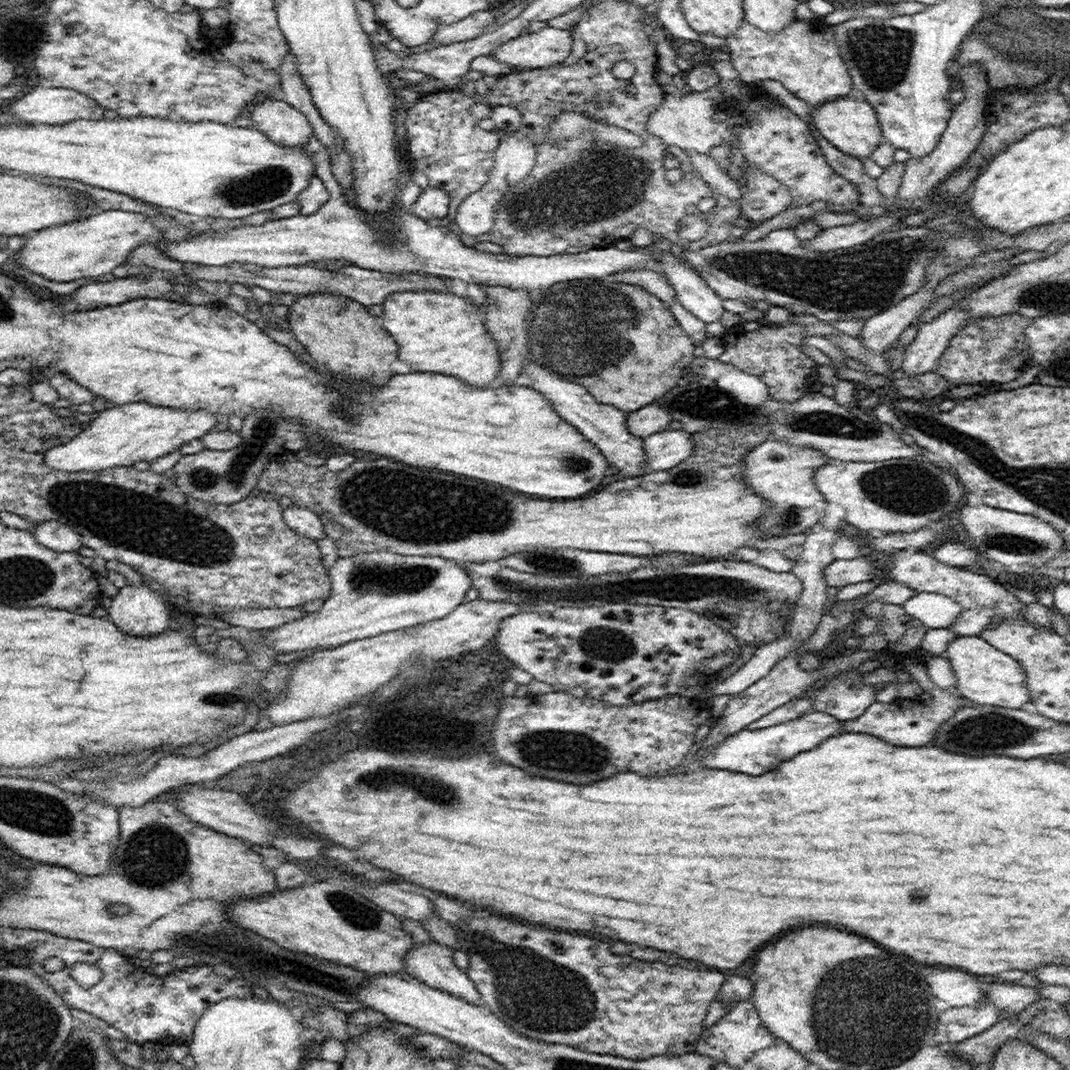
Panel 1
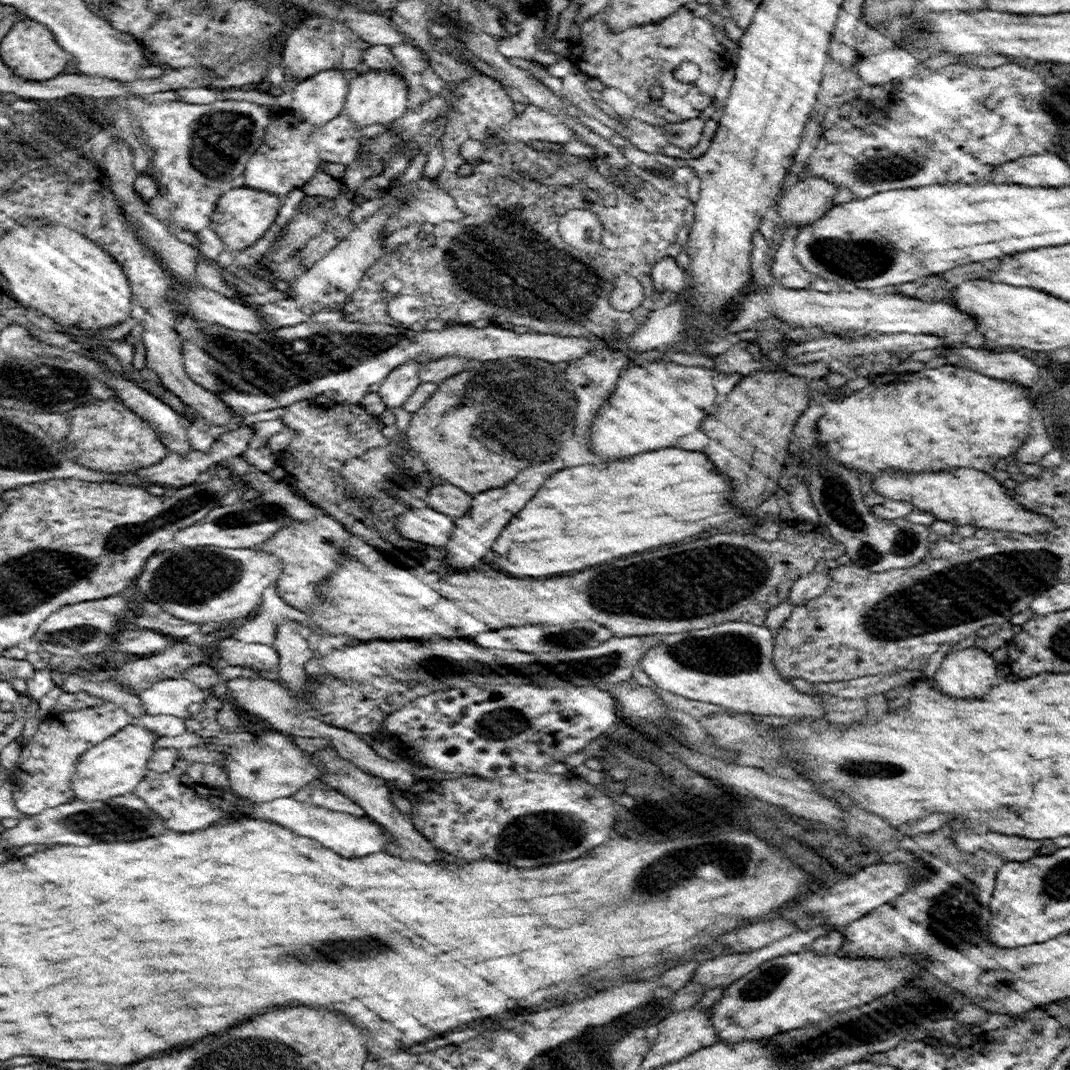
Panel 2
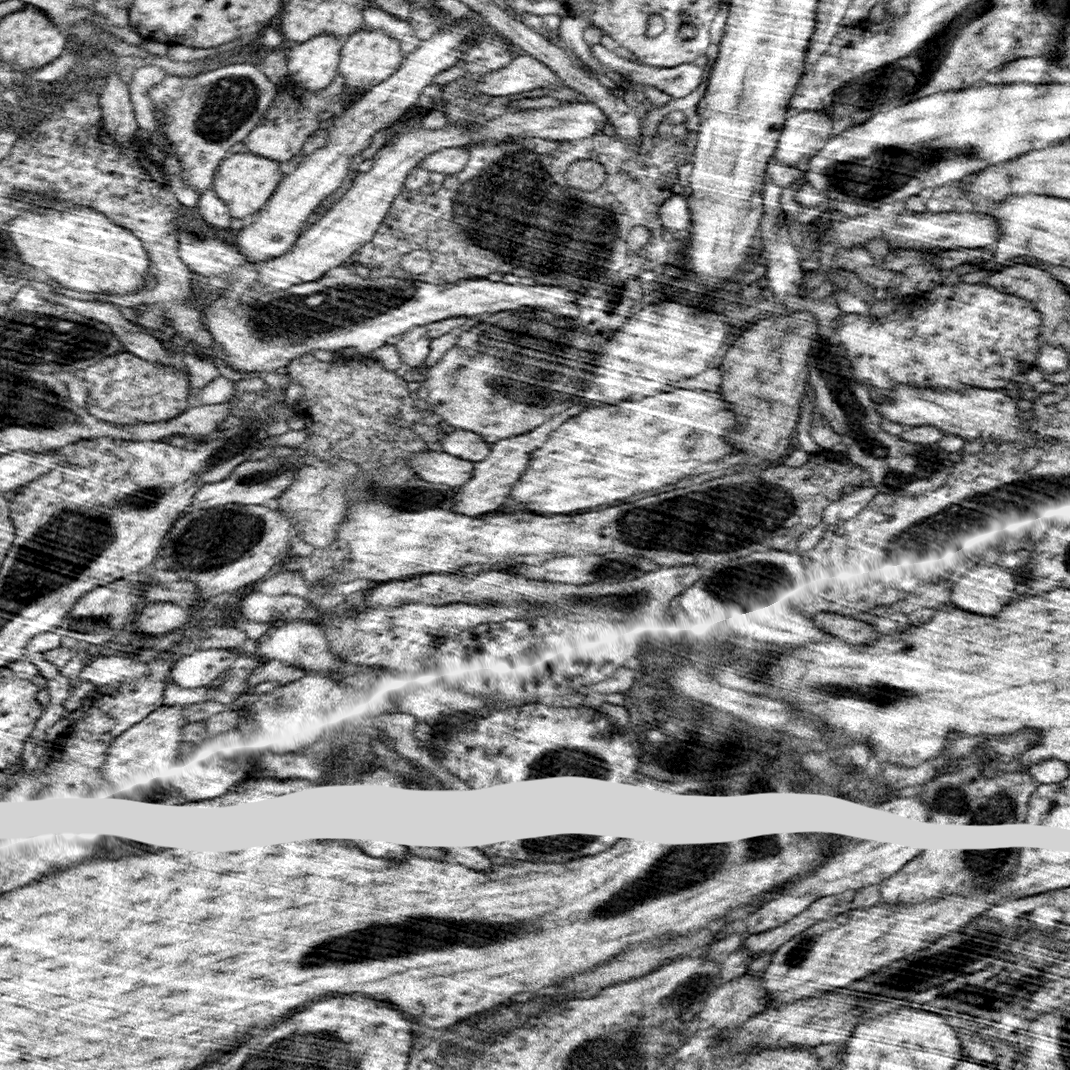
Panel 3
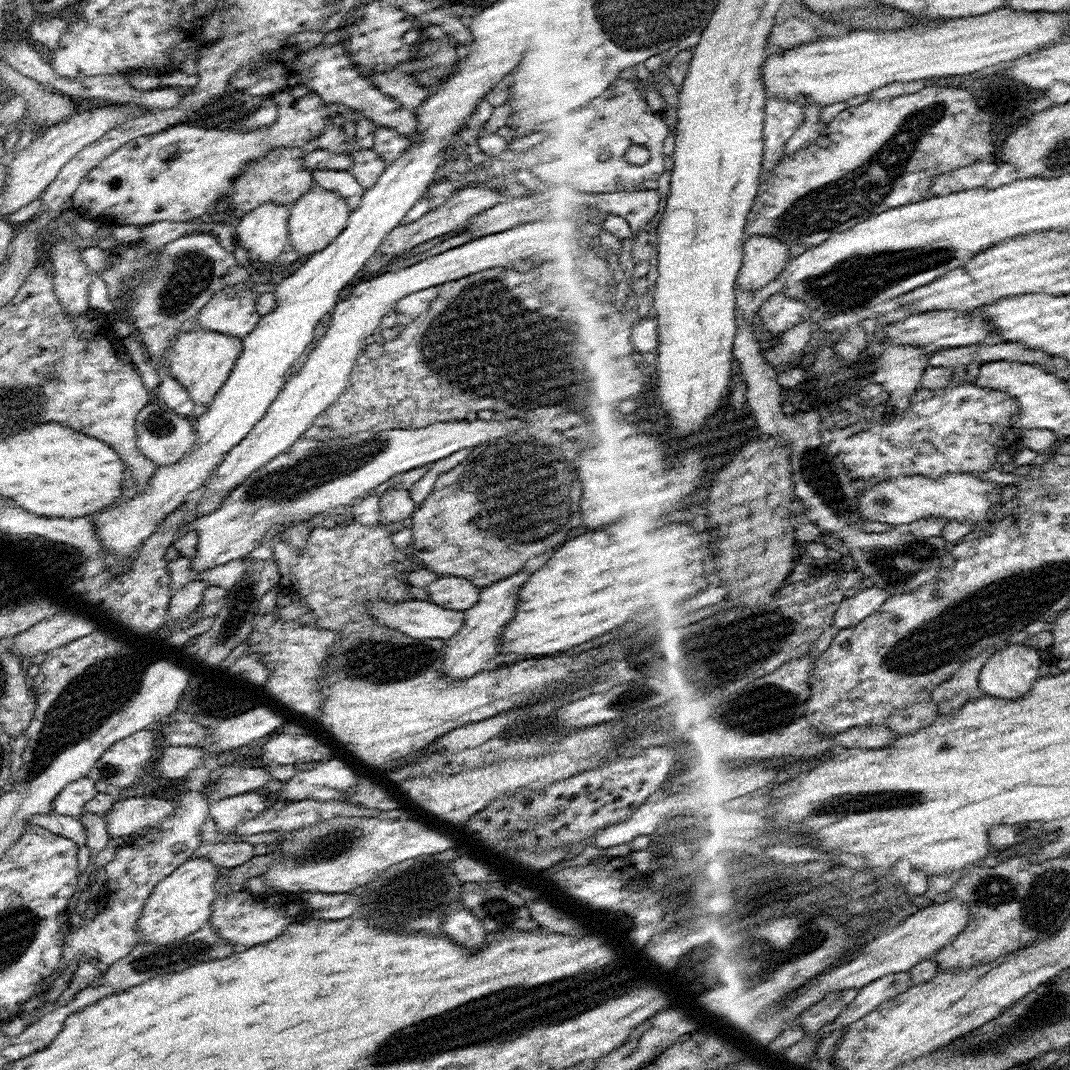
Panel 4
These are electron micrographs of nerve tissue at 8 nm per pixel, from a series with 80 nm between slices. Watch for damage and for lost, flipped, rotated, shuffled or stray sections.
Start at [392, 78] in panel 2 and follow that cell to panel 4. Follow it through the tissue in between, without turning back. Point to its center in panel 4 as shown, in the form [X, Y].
[317, 218]

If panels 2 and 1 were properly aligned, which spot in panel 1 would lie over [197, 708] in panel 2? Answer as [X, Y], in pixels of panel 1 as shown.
[910, 621]

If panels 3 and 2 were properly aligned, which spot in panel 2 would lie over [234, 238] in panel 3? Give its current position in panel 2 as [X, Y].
[225, 278]

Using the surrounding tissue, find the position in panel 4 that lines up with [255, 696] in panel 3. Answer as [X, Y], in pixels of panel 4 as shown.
[296, 840]

